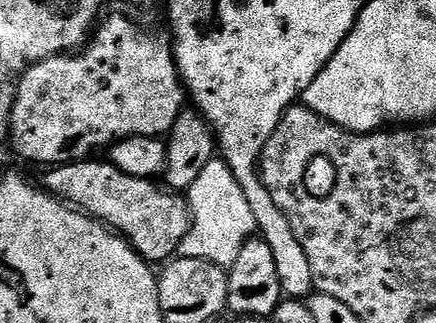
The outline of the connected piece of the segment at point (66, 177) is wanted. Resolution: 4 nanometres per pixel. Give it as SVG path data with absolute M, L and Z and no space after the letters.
M97 160L46 169L44 189L120 234L146 262L168 263L180 251L189 231L188 201L152 178L127 176L127 172L115 168L108 160L93 161Z

